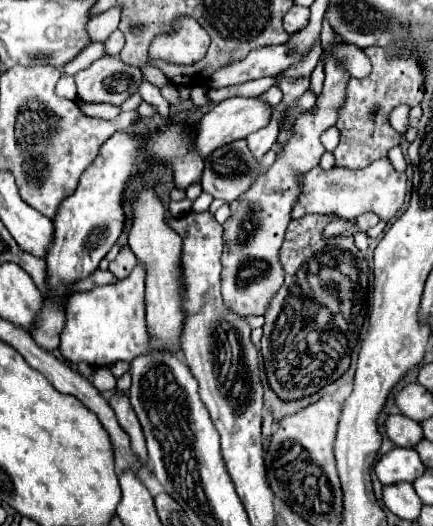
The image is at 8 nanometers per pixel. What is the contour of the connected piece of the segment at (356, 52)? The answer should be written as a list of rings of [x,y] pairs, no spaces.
[[[324,17],[321,31],[321,46],[324,52],[329,52],[337,60],[341,60],[351,77],[364,78],[367,76],[371,72],[371,62],[367,60],[364,49],[354,44],[339,44],[334,39],[334,32]]]

